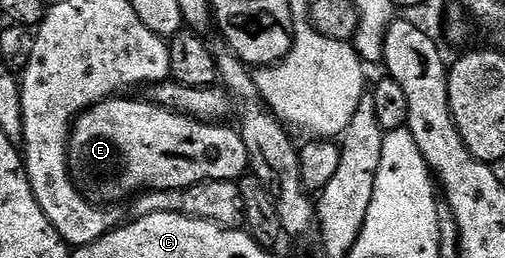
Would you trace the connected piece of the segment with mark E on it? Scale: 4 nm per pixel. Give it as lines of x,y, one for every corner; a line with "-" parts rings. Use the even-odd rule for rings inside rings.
131,98
93,105
77,117
71,130
67,146
71,179
92,204
119,206
115,204
144,190
186,190
206,180
238,181
248,171
245,142
234,127
194,120
146,99
127,99

